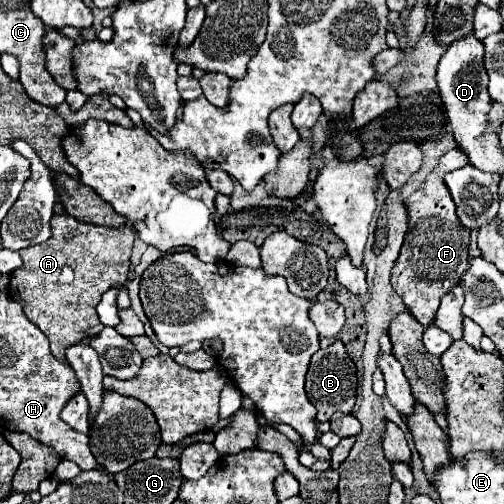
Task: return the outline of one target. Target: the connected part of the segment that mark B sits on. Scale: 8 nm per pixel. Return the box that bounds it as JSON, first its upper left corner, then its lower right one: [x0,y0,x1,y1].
[305,340,357,422]

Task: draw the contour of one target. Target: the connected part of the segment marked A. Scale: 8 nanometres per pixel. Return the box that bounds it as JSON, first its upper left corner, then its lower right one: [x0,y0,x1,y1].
[9,214,135,360]

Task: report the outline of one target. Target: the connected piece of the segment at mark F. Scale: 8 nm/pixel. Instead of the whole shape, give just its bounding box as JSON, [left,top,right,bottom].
[391,148,469,326]

